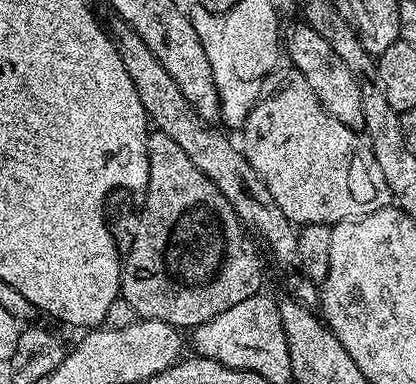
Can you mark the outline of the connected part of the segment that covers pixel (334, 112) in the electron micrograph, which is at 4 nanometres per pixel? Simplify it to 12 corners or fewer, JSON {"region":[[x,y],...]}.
{"region":[[305,23],[286,53],[331,116],[364,125],[361,86],[330,43]]}

